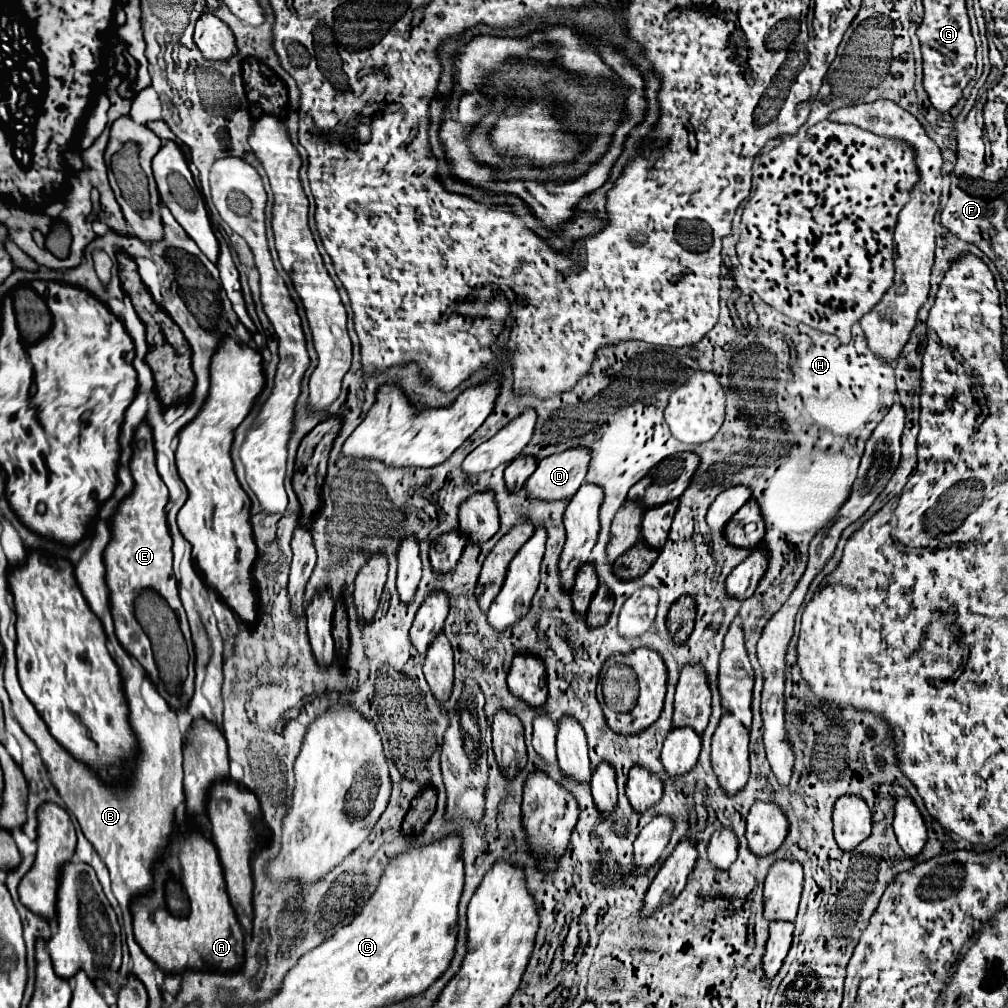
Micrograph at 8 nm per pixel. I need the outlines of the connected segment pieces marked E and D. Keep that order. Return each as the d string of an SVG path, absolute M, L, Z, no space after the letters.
M144 422L136 436L134 436L134 454L130 460L130 472L134 478L134 490L132 494L120 502L114 518L112 518L112 540L104 552L104 564L106 564L106 584L110 590L110 604L112 604L112 618L114 618L114 630L116 638L122 644L122 648L134 656L146 676L156 682L156 664L148 646L148 638L144 638L144 630L140 630L140 624L136 622L134 615L134 601L141 590L154 590L176 610L176 616L180 620L180 628L186 634L186 640L190 640L186 614L178 596L178 586L172 570L172 538L166 526L166 504L168 504L168 488L158 476L156 462L154 462L154 442L150 426Z
M586 446L552 454L538 462L536 472L526 480L526 490L540 500L572 498L586 478L588 464L590 448Z

